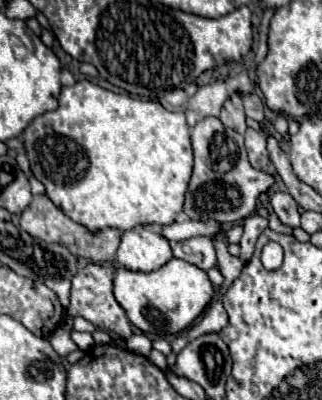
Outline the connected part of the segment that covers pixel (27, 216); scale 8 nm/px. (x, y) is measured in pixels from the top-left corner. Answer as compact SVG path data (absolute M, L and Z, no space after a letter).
M45 194L33 198L31 206L19 218L19 228L25 230L27 234L39 238L39 240L49 240L49 242L65 244L75 256L85 258L85 260L89 260L93 264L111 262L115 258L117 248L119 248L119 236L121 236L121 232L117 228L107 228L107 230L99 230L99 232L87 230L85 226L81 226L81 224L73 222L71 218L67 218Z

